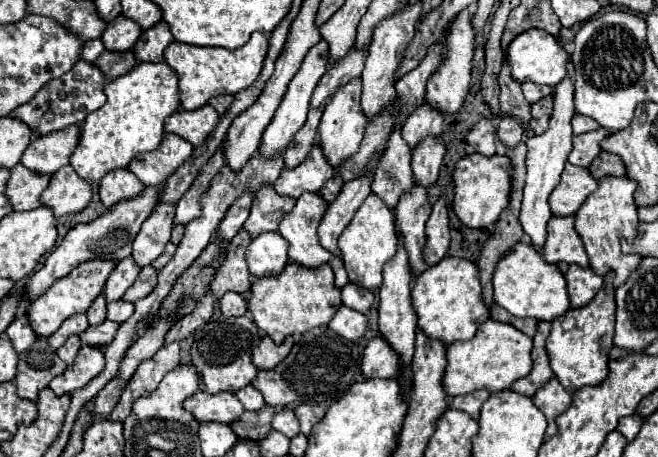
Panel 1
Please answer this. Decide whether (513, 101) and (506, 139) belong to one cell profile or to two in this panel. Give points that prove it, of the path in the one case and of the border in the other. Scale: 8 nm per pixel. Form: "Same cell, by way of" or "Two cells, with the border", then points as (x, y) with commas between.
Two cells, with the border (504, 116), (516, 117), (522, 123), (522, 126), (524, 127), (524, 134), (526, 136)

